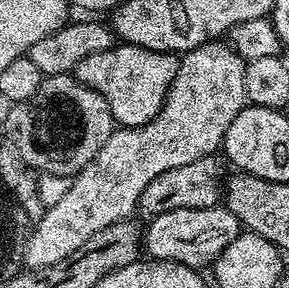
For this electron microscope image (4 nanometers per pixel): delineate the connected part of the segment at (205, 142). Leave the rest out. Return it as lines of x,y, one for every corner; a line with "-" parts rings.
211,42
193,48
179,59
176,78
166,95
164,106
152,122
139,128
119,127
104,142
104,146
84,166
77,176
69,181
69,188
62,198
55,204
49,205
43,211
42,219
33,225
34,233
26,240
26,264
30,270
51,268
66,260
92,234
104,230
121,220
131,219
138,208
140,194
144,194
144,186
164,174
164,170
176,170
180,166
188,166
188,162
202,160
206,156
213,156
222,147
224,134
228,134
228,126
232,126
232,118
240,114
242,108
247,107
246,91
244,90
244,74
247,61
243,60
229,43

